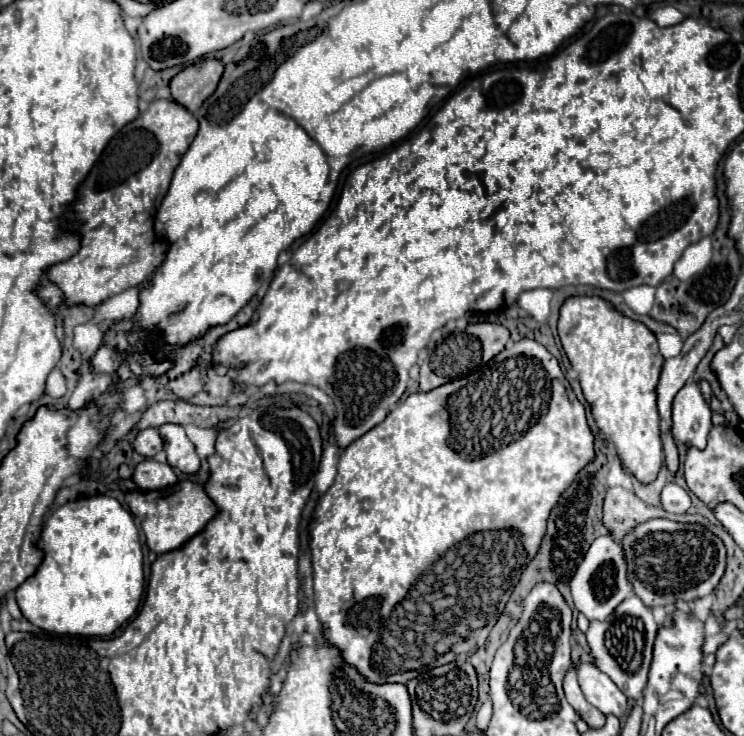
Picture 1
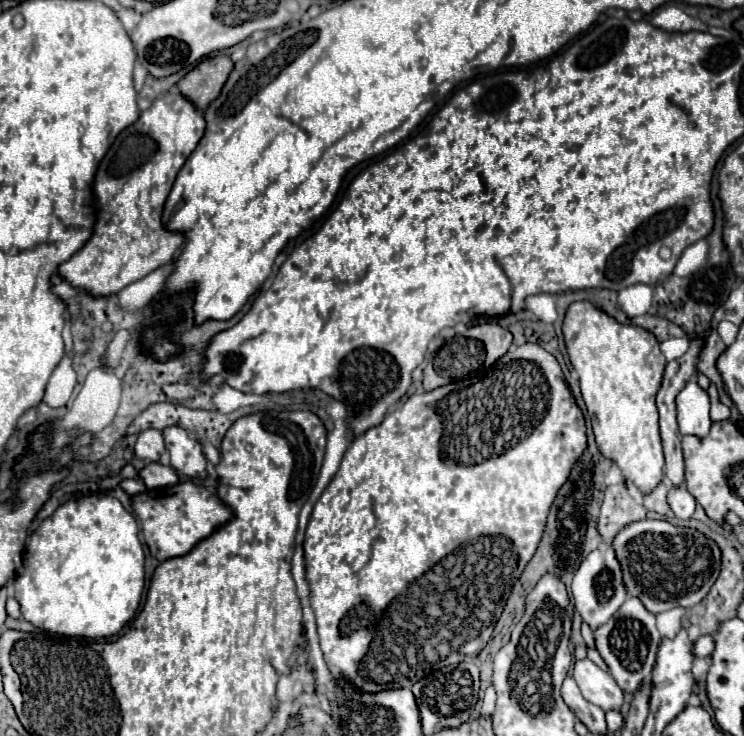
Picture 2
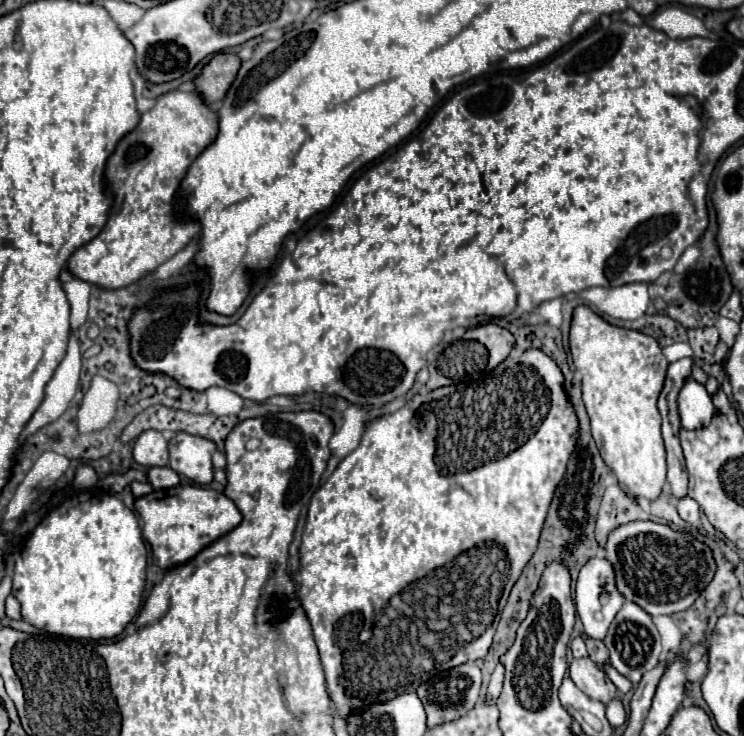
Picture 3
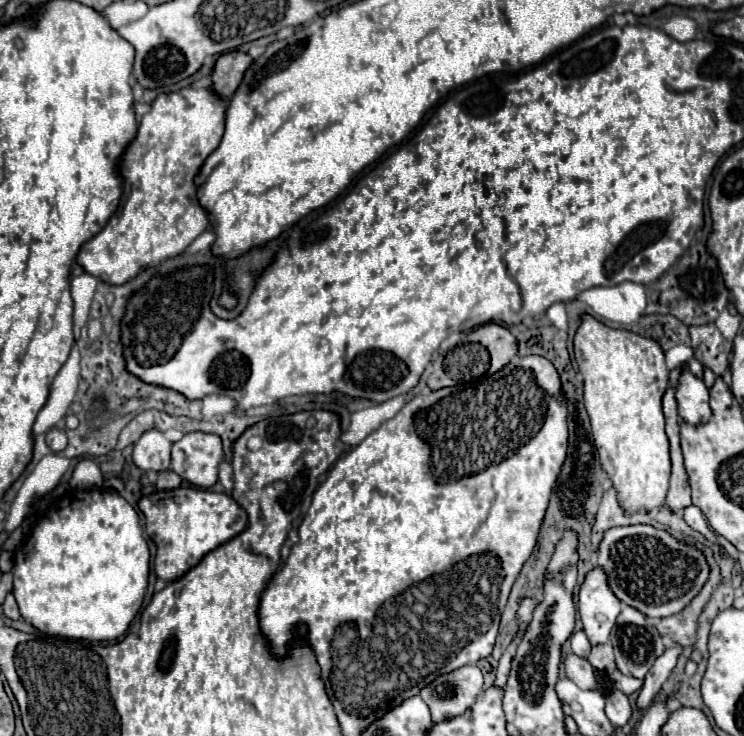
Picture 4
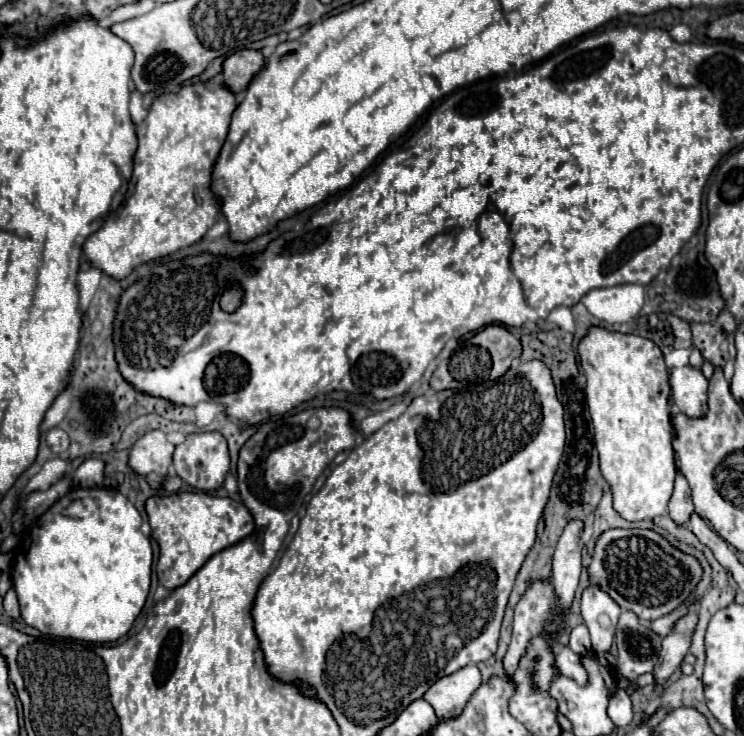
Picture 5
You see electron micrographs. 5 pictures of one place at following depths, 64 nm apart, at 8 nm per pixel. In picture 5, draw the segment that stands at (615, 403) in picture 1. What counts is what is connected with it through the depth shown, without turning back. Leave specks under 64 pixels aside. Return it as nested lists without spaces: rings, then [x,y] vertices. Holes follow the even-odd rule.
[[[590,326],[586,336],[578,342],[578,356],[586,376],[586,406],[594,424],[594,442],[600,454],[600,470],[612,488],[616,512],[630,522],[644,518],[652,520],[656,514],[666,514],[674,488],[676,466],[670,436],[670,382],[662,350],[648,338]]]

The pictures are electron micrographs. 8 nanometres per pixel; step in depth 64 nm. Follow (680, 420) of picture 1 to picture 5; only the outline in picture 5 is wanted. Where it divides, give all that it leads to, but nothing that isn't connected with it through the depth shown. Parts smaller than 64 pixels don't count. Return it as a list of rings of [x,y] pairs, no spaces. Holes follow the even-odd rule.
[[[692,366],[672,368],[670,370],[670,386],[672,386],[672,400],[678,412],[686,414],[688,418],[700,418],[708,412],[708,380],[704,374]]]

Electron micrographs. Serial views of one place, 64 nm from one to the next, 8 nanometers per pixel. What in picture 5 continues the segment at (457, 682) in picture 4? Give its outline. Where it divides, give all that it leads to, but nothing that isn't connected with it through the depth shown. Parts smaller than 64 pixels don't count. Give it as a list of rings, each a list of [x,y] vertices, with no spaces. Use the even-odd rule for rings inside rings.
[[[468,664],[458,672],[436,680],[422,698],[432,704],[438,720],[450,720],[460,716],[466,702],[472,698],[480,684],[480,670],[474,664]]]

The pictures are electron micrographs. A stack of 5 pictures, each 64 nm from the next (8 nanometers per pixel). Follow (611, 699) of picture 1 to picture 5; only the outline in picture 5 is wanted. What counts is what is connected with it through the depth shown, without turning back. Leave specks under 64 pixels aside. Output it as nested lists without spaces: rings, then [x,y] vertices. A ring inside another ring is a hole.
[[[558,648],[558,654],[556,654],[556,668],[562,676],[568,676],[572,678],[574,682],[578,682],[580,686],[588,684],[588,672],[586,668],[582,666],[582,660],[580,656],[576,656],[570,648]]]

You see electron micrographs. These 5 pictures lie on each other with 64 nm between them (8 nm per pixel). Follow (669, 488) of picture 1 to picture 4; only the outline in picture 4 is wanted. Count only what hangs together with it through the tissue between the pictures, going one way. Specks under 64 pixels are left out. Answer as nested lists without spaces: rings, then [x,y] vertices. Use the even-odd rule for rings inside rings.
[[[690,504],[688,508],[684,508],[684,510],[682,510],[682,518],[686,520],[686,524],[688,524],[690,528],[694,528],[694,530],[702,532],[708,540],[716,542],[716,536],[714,536],[714,532],[710,530],[710,526],[706,524],[706,520],[704,520],[704,516],[702,516],[700,508],[696,508],[694,504]]]

